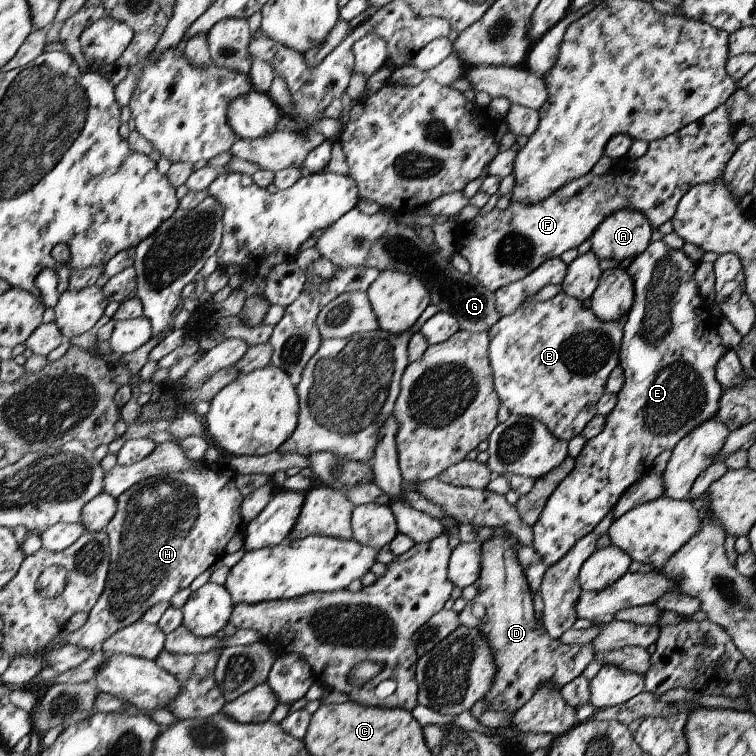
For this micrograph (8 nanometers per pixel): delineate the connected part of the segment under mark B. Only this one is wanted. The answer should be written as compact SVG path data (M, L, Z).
M560 291L554 298L535 304L531 307L518 307L506 316L501 316L500 320L489 330L489 363L493 370L493 385L496 394L499 396L503 406L508 408L510 414L531 417L539 420L548 427L548 430L556 436L556 438L570 441L574 436L580 435L583 428L597 414L597 402L605 393L605 384L609 374L614 370L614 367L619 364L619 348L623 337L622 325L615 322L603 323L592 311L583 306L583 301L577 298L568 296L564 291Z

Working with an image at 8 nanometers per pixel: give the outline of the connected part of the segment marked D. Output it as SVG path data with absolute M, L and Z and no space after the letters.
M496 527L494 534L481 543L481 561L478 577L478 592L459 612L459 621L470 630L477 628L491 648L497 671L491 687L481 698L489 701L489 710L515 712L522 708L543 685L561 689L578 678L592 660L595 650L592 643L569 645L553 639L534 616L532 593L519 563L519 542L510 531Z

